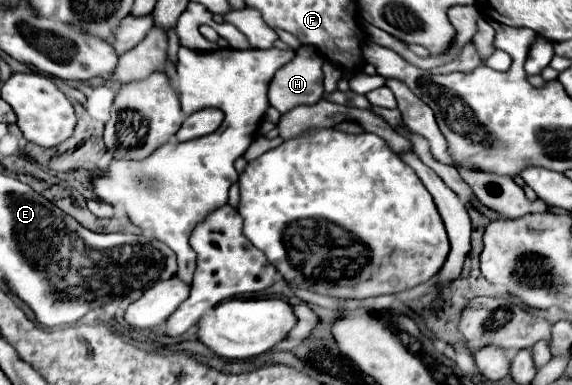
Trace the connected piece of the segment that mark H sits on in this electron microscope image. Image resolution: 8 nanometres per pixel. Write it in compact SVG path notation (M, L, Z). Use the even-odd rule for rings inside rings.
M311 45L299 47L295 59L275 73L269 85L269 103L281 113L287 113L299 105L317 103L323 97L323 71L321 71L323 63L325 63L325 57L315 47Z

